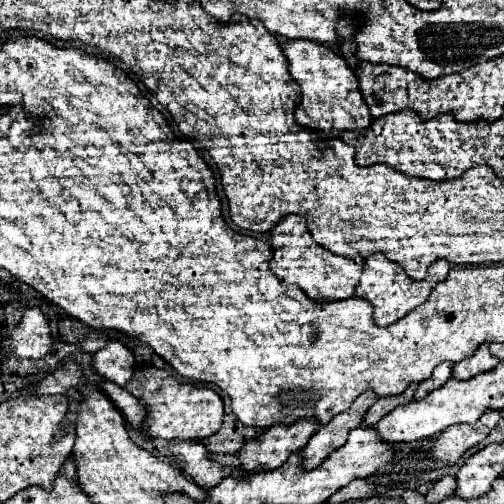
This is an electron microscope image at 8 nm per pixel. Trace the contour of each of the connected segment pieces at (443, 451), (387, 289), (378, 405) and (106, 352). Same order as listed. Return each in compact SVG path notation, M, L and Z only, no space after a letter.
M486 411L474 425L462 425L462 427L448 427L436 437L436 443L430 451L434 461L442 461L444 465L456 465L462 455L476 447L488 433L496 427L500 421L500 411Z
M374 253L364 261L364 269L362 269L362 275L358 279L354 295L360 299L366 299L374 307L376 325L386 327L386 325L402 319L406 313L410 313L418 305L422 305L428 299L432 287L448 277L448 271L450 271L450 263L446 259L438 259L430 265L426 279L414 281L404 273L404 269L400 265L394 265L392 261L382 257L382 253Z
M412 383L404 393L400 393L400 397L390 397L390 399L380 399L380 401L376 401L376 403L368 409L368 413L366 413L366 417L364 417L364 425L374 427L374 425L376 425L384 415L388 415L392 409L396 409L398 405L404 405L404 403L412 401L412 395L414 395L416 387L418 387L418 385Z
M110 341L104 349L94 353L94 371L124 387L134 373L134 355L120 341Z

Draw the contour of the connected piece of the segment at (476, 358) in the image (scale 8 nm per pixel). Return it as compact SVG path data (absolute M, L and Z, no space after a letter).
M484 343L484 345L478 347L478 351L472 357L468 357L468 359L464 359L464 361L460 361L452 367L452 377L460 379L460 381L466 381L466 379L470 379L478 373L486 373L486 371L494 369L498 363L500 361L494 355L490 355L488 345Z

